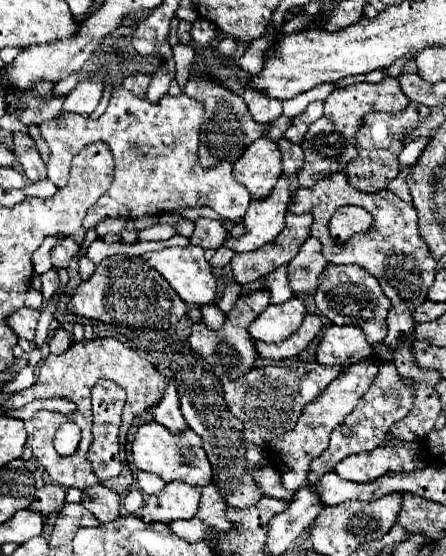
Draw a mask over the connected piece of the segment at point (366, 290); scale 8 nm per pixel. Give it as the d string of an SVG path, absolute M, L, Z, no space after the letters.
M328 264L326 270L322 272L314 300L318 310L334 324L348 324L348 326L362 328L368 344L380 344L386 338L386 332L388 332L386 314L390 310L390 300L384 296L378 280L370 276L366 270L362 270L360 266Z

